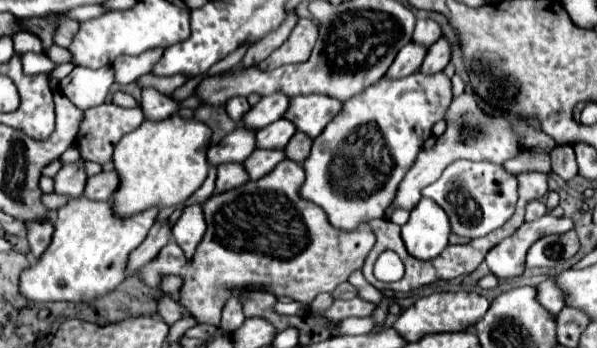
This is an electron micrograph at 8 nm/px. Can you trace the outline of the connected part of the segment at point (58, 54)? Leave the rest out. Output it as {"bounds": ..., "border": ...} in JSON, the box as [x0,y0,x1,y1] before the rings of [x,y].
{"bounds":[48,44,71,64],"border":[[[53,44],[48,51],[48,57],[56,64],[62,64],[71,60],[71,53],[67,48]]]}

